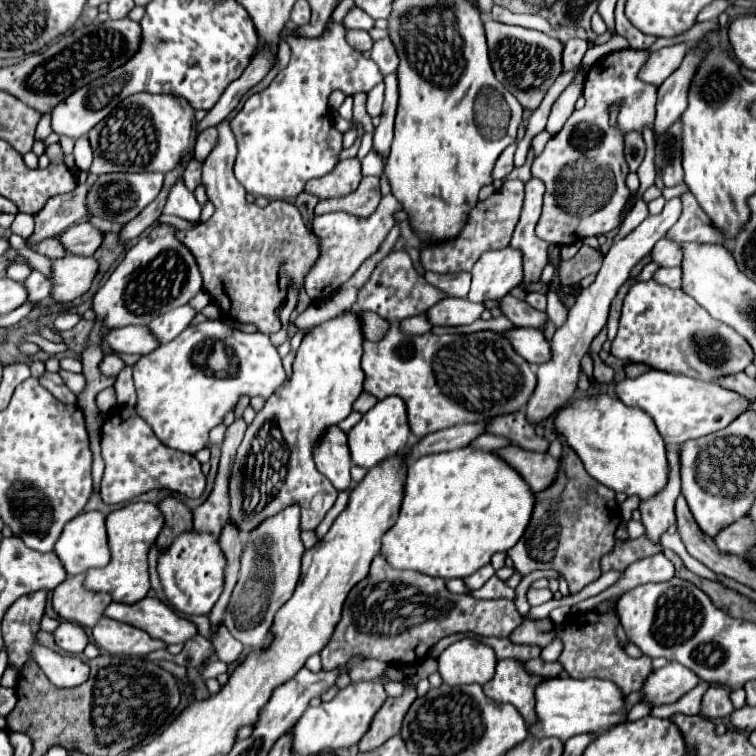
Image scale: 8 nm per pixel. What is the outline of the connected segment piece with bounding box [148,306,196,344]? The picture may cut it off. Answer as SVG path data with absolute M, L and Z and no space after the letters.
M180 306L168 314L162 314L158 318L154 318L148 328L152 332L152 336L160 342L160 344L168 344L170 340L174 340L196 316L196 312L190 306Z

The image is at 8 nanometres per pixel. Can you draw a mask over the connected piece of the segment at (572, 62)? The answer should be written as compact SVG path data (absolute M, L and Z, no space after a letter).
M580 38L568 40L566 46L564 46L564 52L562 52L562 72L578 68L580 62L582 62L582 56L586 52L586 48L588 48L586 40L580 40Z

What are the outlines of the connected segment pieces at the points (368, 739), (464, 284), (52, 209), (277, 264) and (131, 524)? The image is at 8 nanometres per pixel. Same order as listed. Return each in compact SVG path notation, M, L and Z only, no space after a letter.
M406 690L400 698L386 698L384 708L374 716L370 730L362 736L358 744L358 752L370 752L380 748L388 738L396 736L402 728L402 720L410 708L410 704L416 700L416 690Z
M426 272L424 278L428 284L434 288L442 290L446 296L452 298L464 298L470 290L470 272L458 272L458 274L436 274L436 272Z
M90 174L86 184L78 184L72 192L66 192L48 200L48 204L34 216L36 228L34 228L34 234L26 240L26 248L32 248L34 244L40 244L46 238L60 236L64 228L80 222L88 214L84 204L84 194L88 192L88 184L92 180L96 180L96 176Z
M222 120L216 126L216 130L218 130L218 142L214 144L212 152L204 160L204 168L202 168L202 182L216 210L210 220L202 222L194 230L180 230L178 236L180 236L180 242L192 248L192 254L200 264L200 272L204 278L204 292L208 292L210 296L210 304L214 300L214 306L222 312L224 318L230 318L240 324L254 324L260 332L274 334L282 328L278 310L286 302L292 282L296 284L296 292L300 292L304 286L306 274L320 258L320 240L304 224L300 210L292 202L272 200L266 208L258 208L256 204L246 202L246 190L232 176L232 164L236 160L236 138L230 128L230 120Z
M132 502L126 504L106 516L108 520L108 546L110 546L110 562L104 568L92 568L86 572L84 588L92 592L106 592L112 596L114 602L122 604L136 604L142 600L150 590L150 578L148 578L148 562L146 554L150 544L156 540L164 516L156 508L156 504L150 502Z

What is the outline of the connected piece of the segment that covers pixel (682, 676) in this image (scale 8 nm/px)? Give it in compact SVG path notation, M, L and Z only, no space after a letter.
M670 662L660 670L652 670L650 676L644 680L640 688L642 702L652 706L672 704L686 692L690 692L698 682L700 680L698 676L694 676L694 672L690 672L682 664Z

